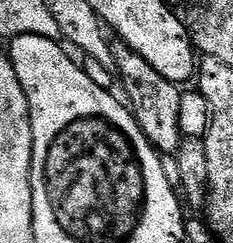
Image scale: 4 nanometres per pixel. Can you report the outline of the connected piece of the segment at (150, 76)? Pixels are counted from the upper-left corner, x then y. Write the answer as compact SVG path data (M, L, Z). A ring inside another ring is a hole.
M116 47L113 48L112 54L118 62L119 80L125 81L124 89L128 92L127 104L136 114L136 122L138 127L142 127L142 135L146 135L146 139L157 154L175 155L180 150L182 140L179 127L181 86L175 81L167 81L165 77L158 75L158 71L154 71L154 67L150 67L150 63L146 63L146 59L142 59L142 55L135 53L133 49Z

